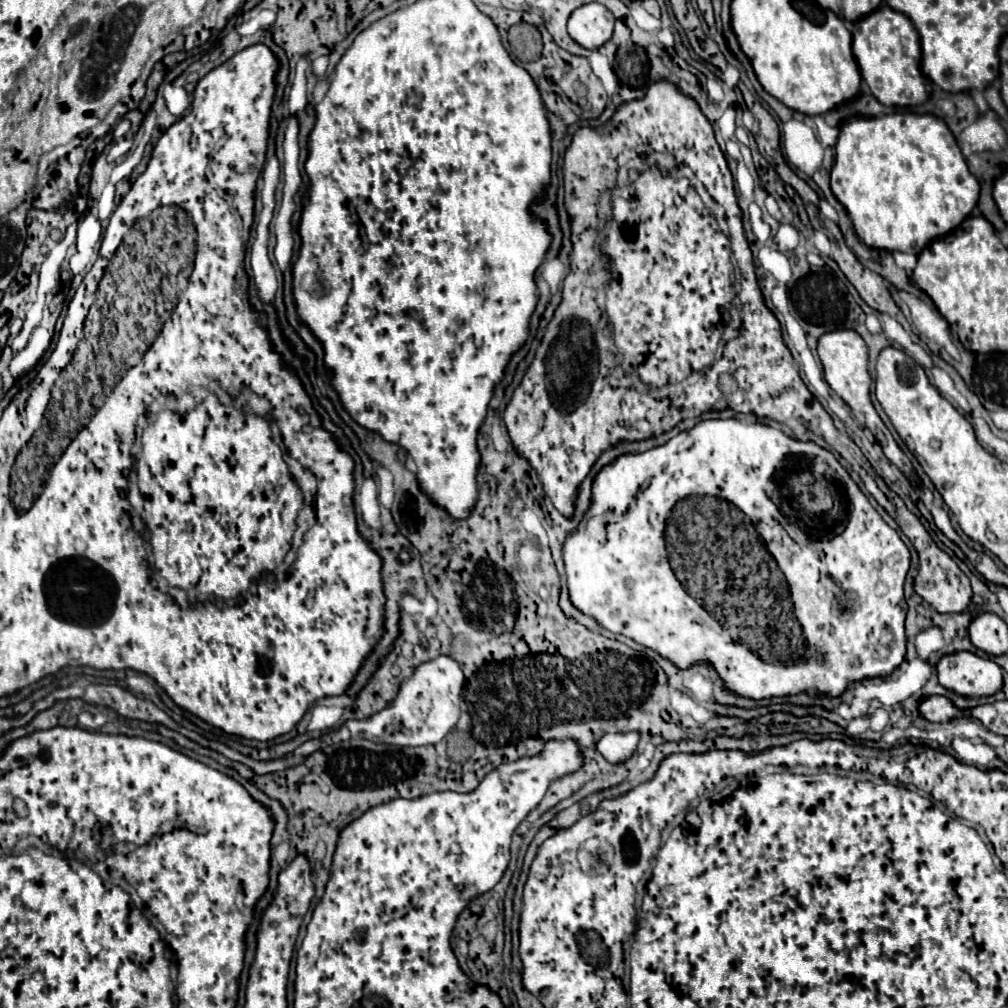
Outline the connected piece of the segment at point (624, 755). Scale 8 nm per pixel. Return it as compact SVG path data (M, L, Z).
M606 733L596 743L596 749L604 755L606 761L622 763L636 751L636 745L638 745L636 733Z

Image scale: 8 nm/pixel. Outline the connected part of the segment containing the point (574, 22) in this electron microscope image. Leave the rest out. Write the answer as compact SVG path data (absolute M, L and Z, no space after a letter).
M586 3L572 11L568 19L570 37L586 49L602 47L614 29L612 13L600 3Z

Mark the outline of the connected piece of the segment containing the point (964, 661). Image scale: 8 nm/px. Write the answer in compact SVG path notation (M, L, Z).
M970 651L944 655L936 663L938 681L966 697L986 697L1002 689L1002 669L992 659L982 659Z

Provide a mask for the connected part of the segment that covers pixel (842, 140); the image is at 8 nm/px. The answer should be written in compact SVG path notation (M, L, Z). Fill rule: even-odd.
M894 113L874 119L854 117L842 123L832 167L832 193L846 207L856 233L868 247L918 255L928 243L956 229L972 213L978 203L980 183L970 173L944 121L932 115Z

